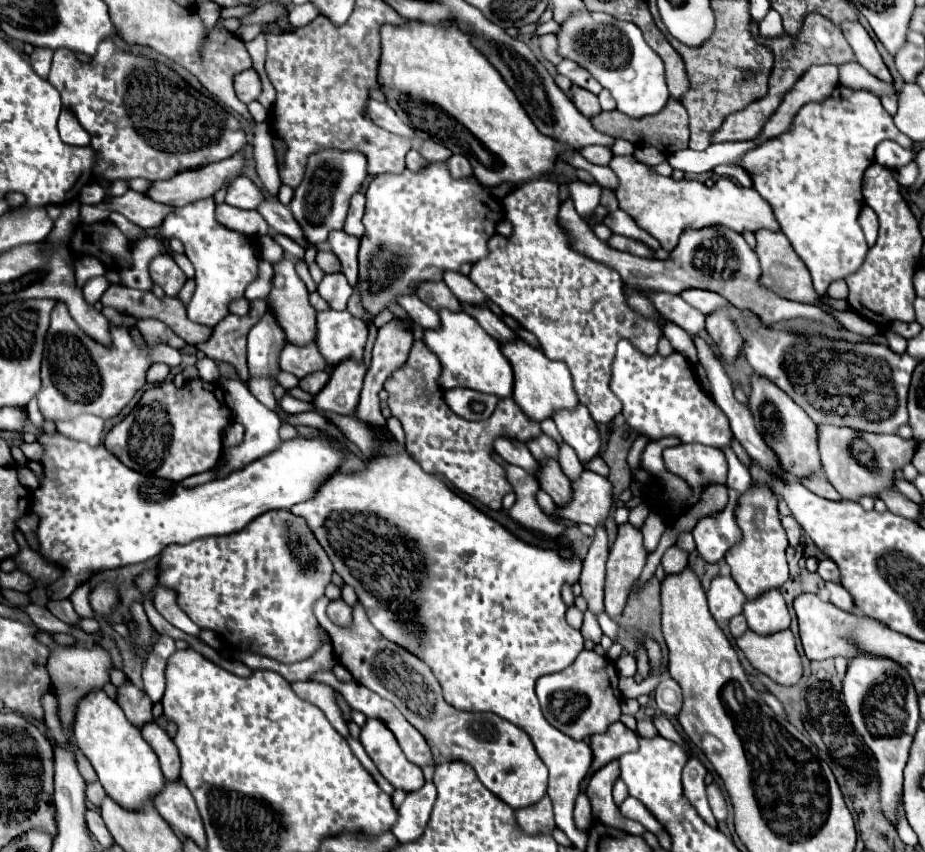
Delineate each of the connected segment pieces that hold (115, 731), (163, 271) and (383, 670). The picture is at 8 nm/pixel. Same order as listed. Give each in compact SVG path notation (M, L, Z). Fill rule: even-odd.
M104 690L90 692L78 704L74 740L82 754L94 766L106 794L122 808L138 812L144 808L146 802L152 802L152 798L164 788L166 780L160 772L160 764L154 750L140 736L140 730L136 726L130 726L118 704L110 700Z
M156 256L150 262L150 278L154 284L158 284L166 296L176 298L186 282L186 274L178 268L178 264L172 260L172 256Z
M360 604L354 606L354 622L350 628L338 628L330 622L322 628L330 634L340 664L348 668L358 684L390 700L406 716L426 738L438 764L450 760L470 764L484 786L512 808L532 806L546 796L548 770L544 762L540 762L528 734L492 712L458 712L446 704L430 668L414 654L378 634Z

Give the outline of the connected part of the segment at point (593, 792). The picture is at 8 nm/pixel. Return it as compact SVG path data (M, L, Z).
M612 760L610 764L602 766L600 770L596 770L592 774L588 790L586 790L586 796L592 804L592 814L596 820L606 822L608 826L642 836L646 832L646 828L634 820L624 818L612 800L612 784L616 778L618 778L618 760Z

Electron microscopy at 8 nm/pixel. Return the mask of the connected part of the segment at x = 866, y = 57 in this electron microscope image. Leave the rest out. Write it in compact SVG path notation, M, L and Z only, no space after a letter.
M844 22L842 24L842 32L848 40L848 44L852 46L858 64L862 64L870 74L874 74L876 78L892 84L892 76L882 60L882 56L876 50L874 40L870 38L870 34L864 30L864 26L860 22Z

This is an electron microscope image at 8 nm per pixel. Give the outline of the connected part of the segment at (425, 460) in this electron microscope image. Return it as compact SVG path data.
M416 340L412 350L410 350L410 356L406 360L406 364L402 368L398 368L388 380L386 380L386 386L384 390L390 394L388 396L388 408L392 410L392 416L396 416L400 422L402 422L402 428L404 428L404 434L406 434L406 452L430 474L442 474L444 478L448 478L460 492L480 500L482 504L486 504L488 508L492 510L500 510L502 508L502 498L512 492L512 484L508 482L506 478L506 470L494 462L492 454L494 454L494 440L498 436L502 438L510 438L510 440L518 440L518 442L530 442L534 438L538 438L542 434L540 426L530 422L520 410L518 406L514 404L512 398L508 400L499 400L497 407L493 414L487 420L482 422L470 422L470 420L464 420L464 418L458 418L450 408L448 404L444 402L444 394L442 394L442 388L440 388L440 378L442 374L442 366L440 366L440 360L434 352L428 350L428 346L422 342L422 340Z

